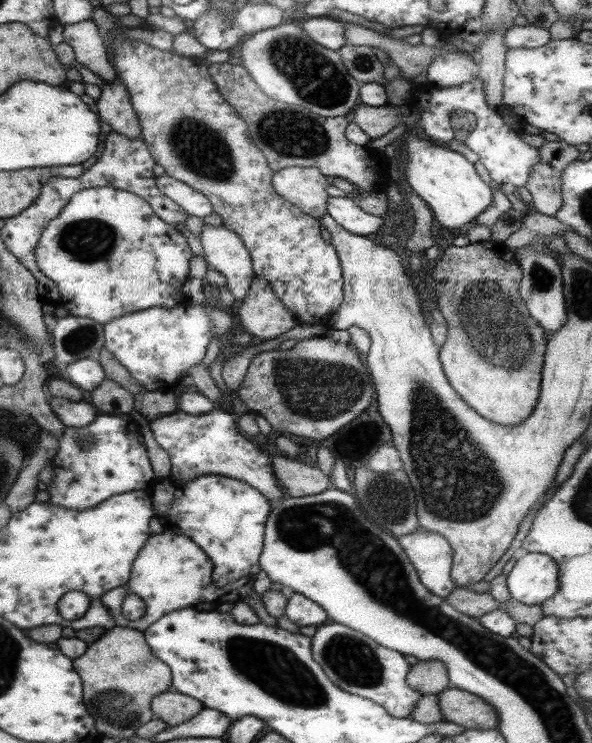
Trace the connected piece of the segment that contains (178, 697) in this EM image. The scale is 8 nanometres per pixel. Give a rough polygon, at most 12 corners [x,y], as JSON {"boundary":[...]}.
{"boundary":[[169,690],[152,698],[153,718],[169,727],[191,719],[198,700]]}

